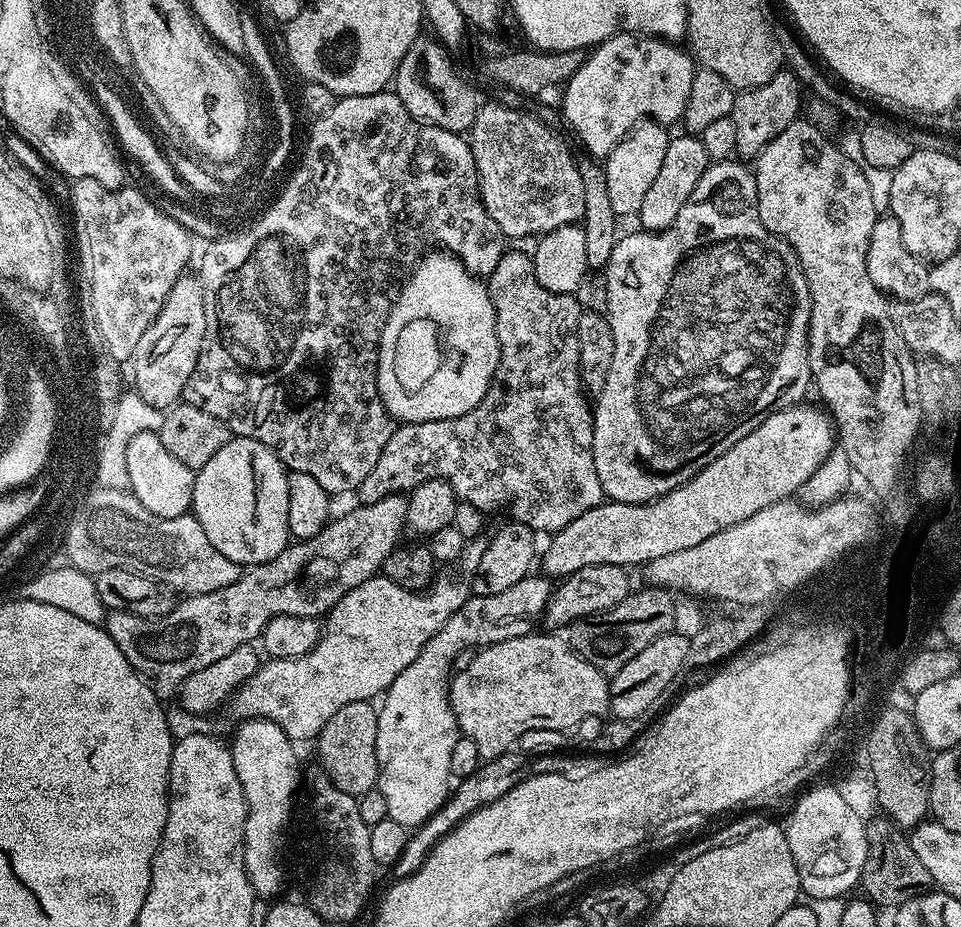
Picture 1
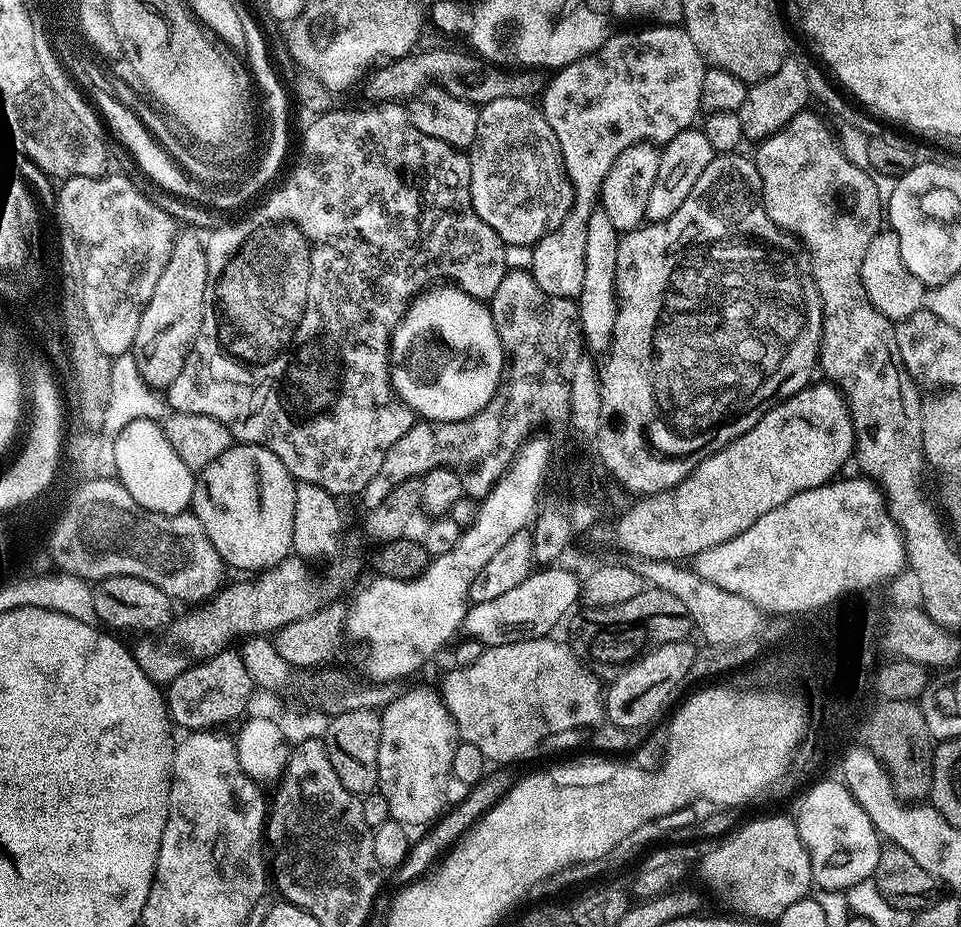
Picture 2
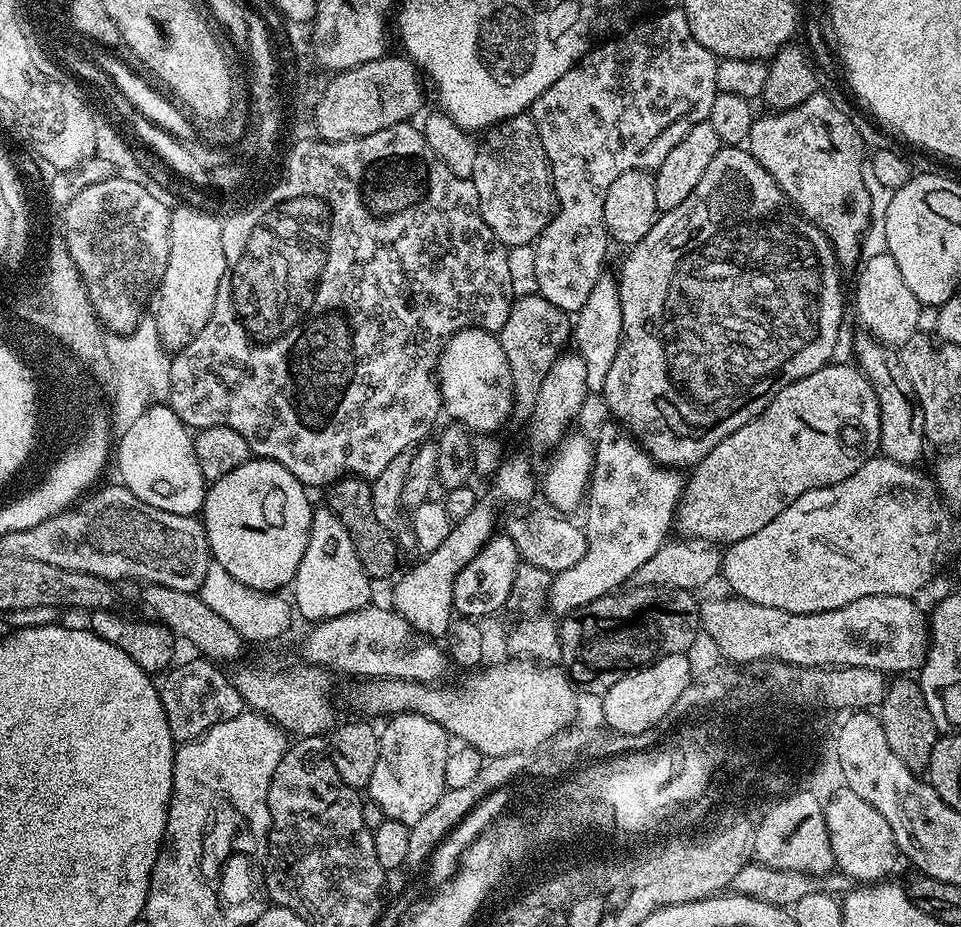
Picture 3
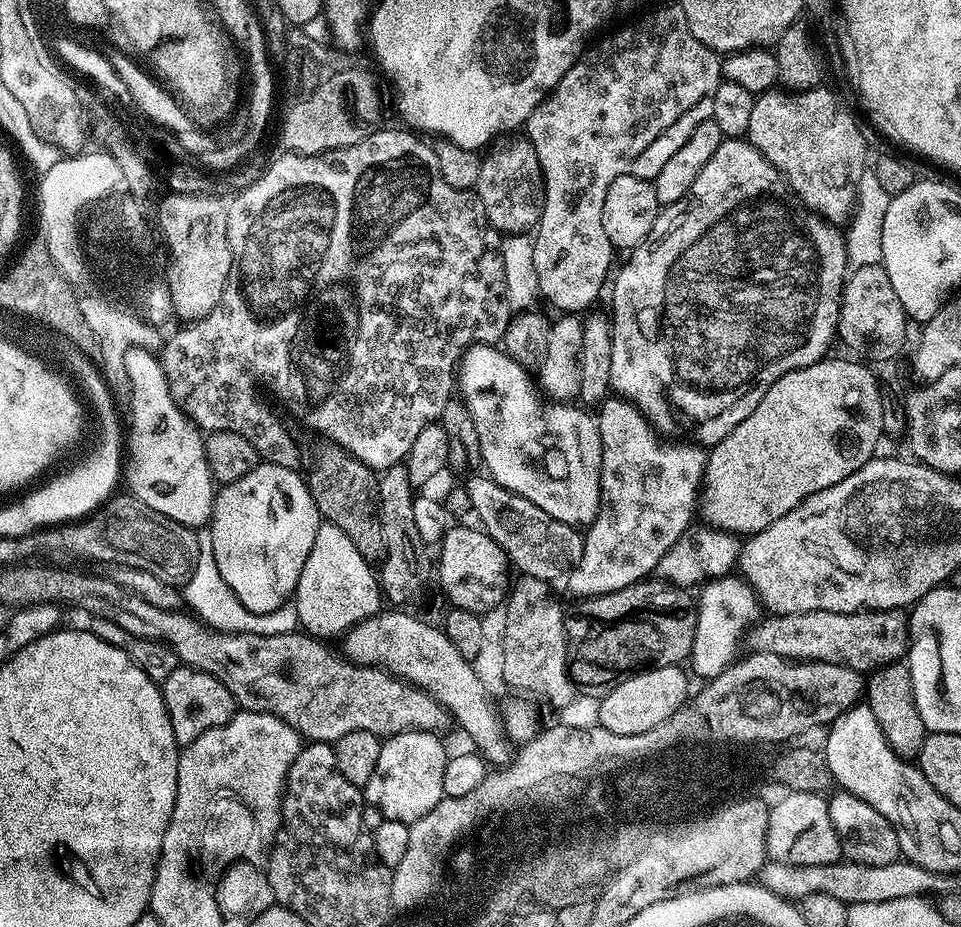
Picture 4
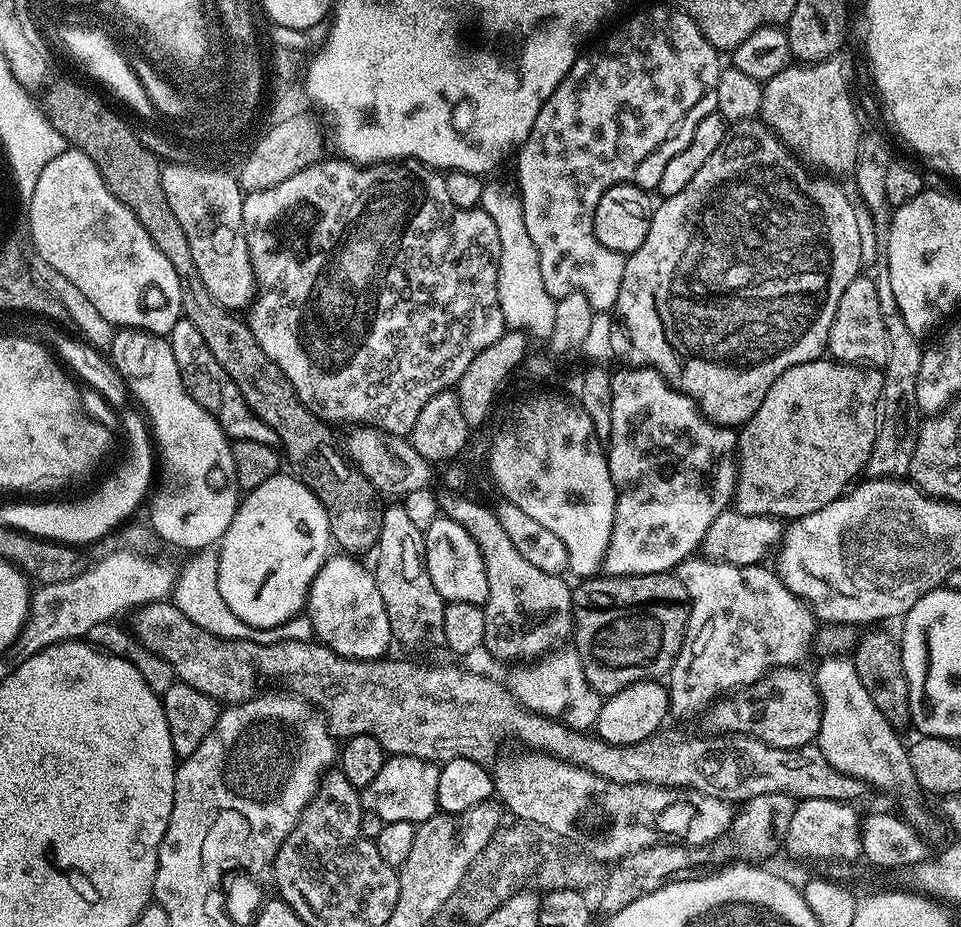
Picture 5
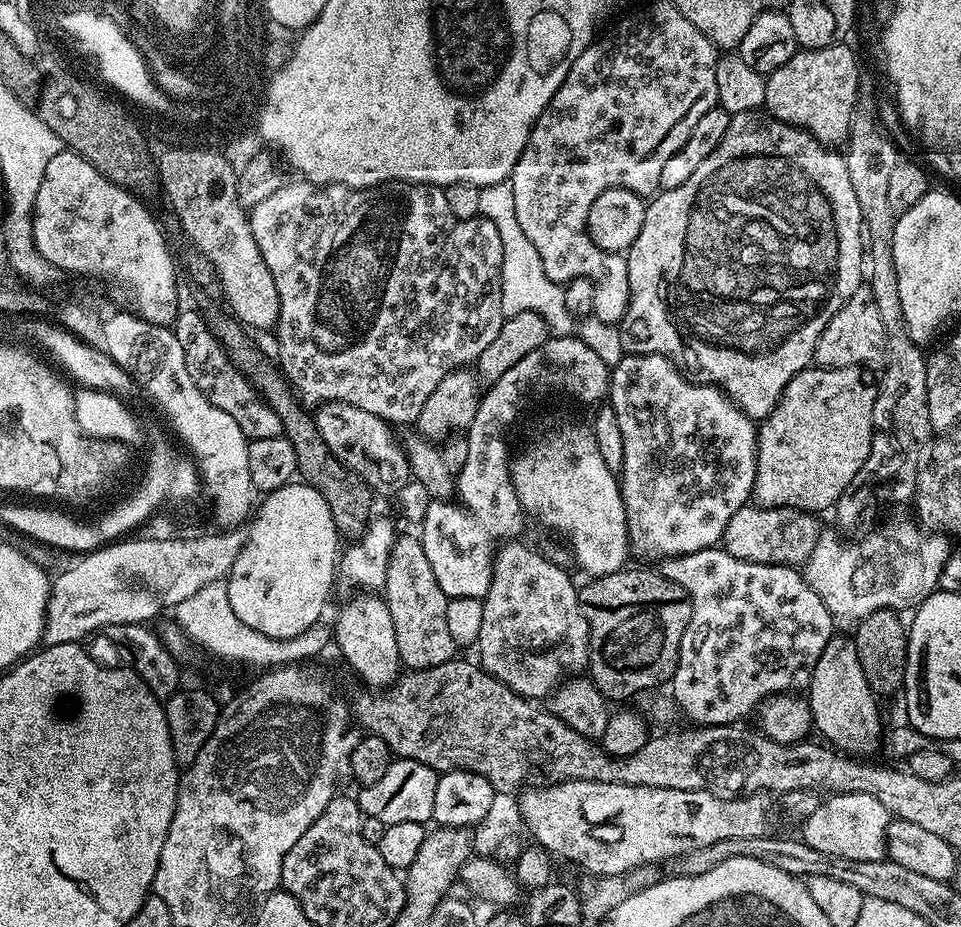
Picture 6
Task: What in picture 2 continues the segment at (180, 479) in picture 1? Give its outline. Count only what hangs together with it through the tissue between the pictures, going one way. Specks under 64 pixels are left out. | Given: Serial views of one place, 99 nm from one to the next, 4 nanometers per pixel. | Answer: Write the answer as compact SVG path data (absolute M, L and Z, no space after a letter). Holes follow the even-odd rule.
M135 420L124 424L114 442L114 460L117 462L116 476L130 490L134 502L154 510L158 514L178 514L189 511L192 491L196 485L194 473L178 458L163 427L154 420Z

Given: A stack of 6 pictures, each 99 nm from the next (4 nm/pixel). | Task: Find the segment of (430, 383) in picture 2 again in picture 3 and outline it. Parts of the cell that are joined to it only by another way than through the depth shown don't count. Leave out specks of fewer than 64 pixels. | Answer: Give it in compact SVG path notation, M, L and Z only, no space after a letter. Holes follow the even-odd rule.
M473 326L452 333L440 354L436 379L443 411L447 415L449 412L453 421L462 422L463 427L473 433L496 434L507 422L508 415L513 415L510 366L506 362L506 354L502 354L499 339L491 332L483 332Z

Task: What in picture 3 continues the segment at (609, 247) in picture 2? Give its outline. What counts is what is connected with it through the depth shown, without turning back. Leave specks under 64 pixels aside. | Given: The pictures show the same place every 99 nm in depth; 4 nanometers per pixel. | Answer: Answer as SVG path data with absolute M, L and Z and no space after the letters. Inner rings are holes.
M601 274L598 282L594 282L590 298L586 298L584 305L574 314L570 336L574 341L575 352L580 355L582 362L586 362L586 386L589 393L603 393L606 374L610 374L610 366L614 366L614 354L618 354L622 338L622 302L620 286L615 275Z

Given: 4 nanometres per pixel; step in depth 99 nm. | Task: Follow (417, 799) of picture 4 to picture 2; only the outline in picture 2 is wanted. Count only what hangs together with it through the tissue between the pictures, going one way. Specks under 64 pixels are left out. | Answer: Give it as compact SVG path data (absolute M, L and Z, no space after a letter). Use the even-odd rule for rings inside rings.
M416 688L413 692L397 695L396 700L380 712L380 721L382 742L378 746L378 791L386 798L392 819L412 830L419 824L431 825L449 803L448 784L450 785L452 780L454 750L458 743L458 733L452 715L448 713L444 701L435 691L423 692L422 689Z

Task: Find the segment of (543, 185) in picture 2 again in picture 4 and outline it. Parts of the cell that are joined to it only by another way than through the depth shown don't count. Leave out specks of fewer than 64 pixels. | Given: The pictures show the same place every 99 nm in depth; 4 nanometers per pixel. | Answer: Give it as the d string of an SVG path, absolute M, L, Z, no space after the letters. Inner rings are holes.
M523 135L500 138L483 153L474 195L486 210L486 218L501 234L524 234L540 222L542 188L538 183L538 156Z

